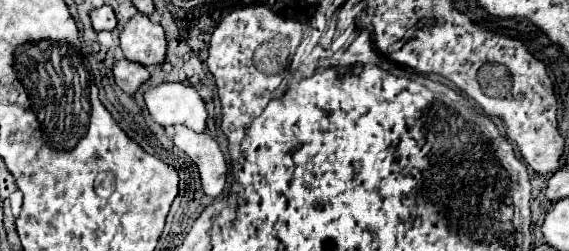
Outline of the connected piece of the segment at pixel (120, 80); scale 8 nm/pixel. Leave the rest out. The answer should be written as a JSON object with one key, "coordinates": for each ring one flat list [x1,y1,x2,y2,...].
{"coordinates":[[124,57,112,63,112,73,116,85,126,93,134,93,150,77,144,65,136,65,136,61,128,61]]}

